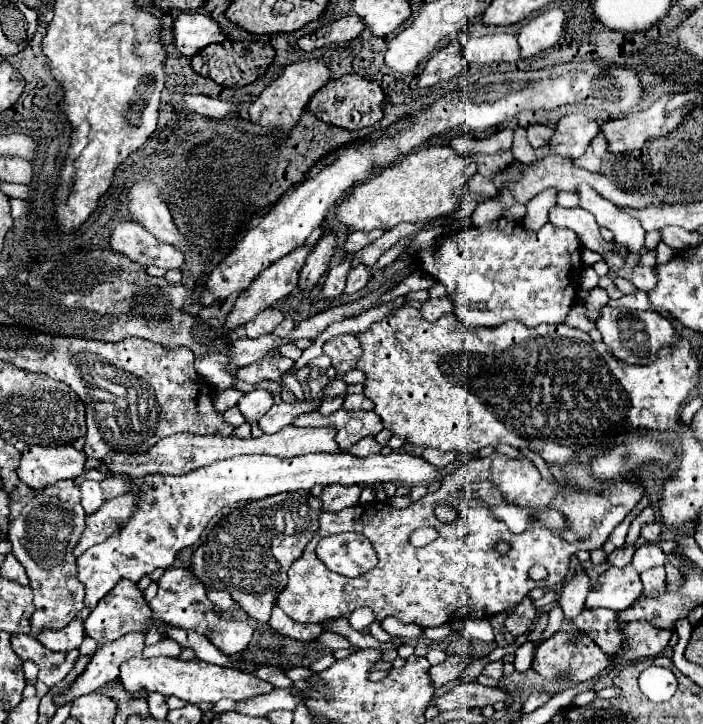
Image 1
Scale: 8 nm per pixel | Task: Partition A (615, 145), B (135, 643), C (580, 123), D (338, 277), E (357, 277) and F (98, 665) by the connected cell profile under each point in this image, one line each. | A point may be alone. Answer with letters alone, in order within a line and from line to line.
A
B F
C
D
E

